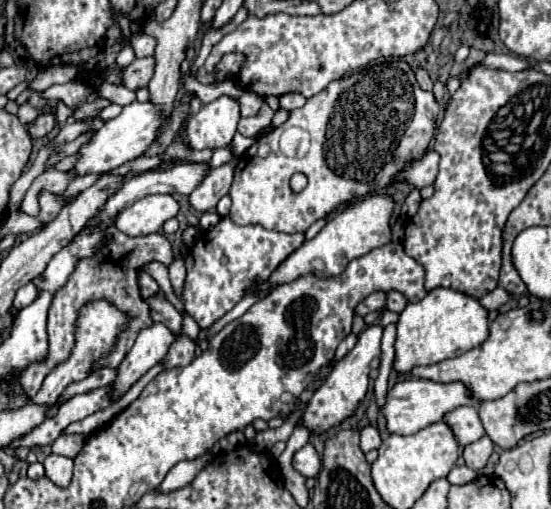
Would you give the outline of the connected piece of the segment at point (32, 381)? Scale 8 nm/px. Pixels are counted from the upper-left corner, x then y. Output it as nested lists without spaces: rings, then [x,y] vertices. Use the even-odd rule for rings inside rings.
[[[109,227],[105,233],[105,243],[101,245],[101,249],[95,253],[95,257],[89,259],[81,259],[73,271],[73,275],[69,277],[69,281],[55,293],[51,309],[49,309],[49,319],[47,319],[47,331],[49,331],[49,355],[43,363],[35,363],[29,365],[21,377],[19,377],[19,385],[23,387],[23,391],[27,393],[27,397],[35,397],[35,393],[41,389],[45,375],[57,367],[59,363],[63,363],[69,355],[71,349],[75,345],[75,323],[79,317],[79,309],[93,299],[109,299],[115,307],[119,307],[121,311],[131,315],[129,327],[119,335],[119,341],[113,349],[111,355],[107,355],[105,359],[95,363],[95,369],[99,367],[117,367],[123,357],[129,353],[137,333],[149,325],[153,325],[151,321],[151,309],[149,305],[141,299],[139,295],[139,285],[137,285],[137,273],[139,267],[149,263],[149,261],[161,261],[165,265],[169,265],[173,261],[173,253],[171,253],[171,243],[167,241],[165,235],[161,233],[153,233],[153,235],[143,235],[143,237],[127,237],[125,233],[119,233],[115,227]]]

